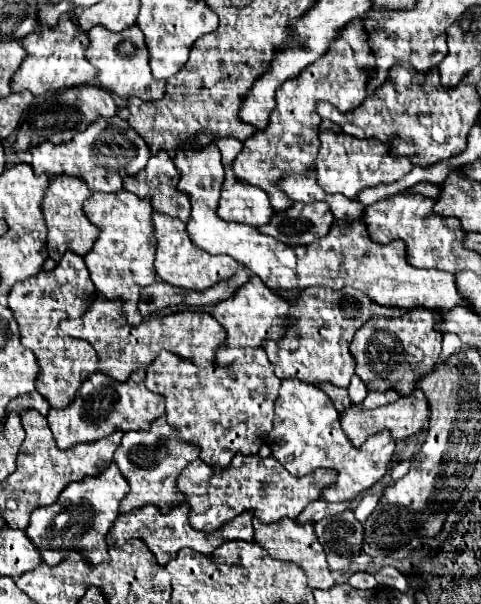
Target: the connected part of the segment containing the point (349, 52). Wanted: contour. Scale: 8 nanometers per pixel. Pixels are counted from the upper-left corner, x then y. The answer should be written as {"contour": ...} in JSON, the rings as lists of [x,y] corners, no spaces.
{"contour":[[[356,19],[338,33],[330,51],[322,55],[322,59],[306,67],[300,73],[300,77],[284,81],[284,85],[276,91],[276,109],[272,111],[268,129],[246,139],[244,149],[232,163],[234,177],[238,181],[256,185],[268,193],[274,213],[288,211],[294,205],[294,201],[278,187],[278,181],[284,179],[284,175],[292,173],[304,175],[315,167],[320,147],[320,130],[318,130],[320,115],[316,113],[316,103],[328,101],[342,113],[362,105],[362,101],[366,99],[366,81],[372,61],[374,57],[372,51],[368,49],[364,19]]]}

